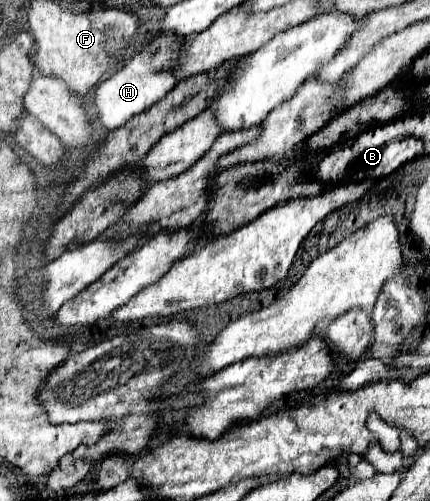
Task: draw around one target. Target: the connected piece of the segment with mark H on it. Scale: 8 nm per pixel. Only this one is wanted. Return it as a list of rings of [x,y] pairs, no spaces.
[[[162,35],[154,41],[154,45],[150,45],[150,49],[144,49],[134,59],[130,59],[122,71],[102,81],[92,93],[92,103],[98,111],[98,125],[104,127],[106,131],[114,131],[122,127],[130,117],[146,111],[156,101],[160,101],[176,85],[176,79],[170,73],[166,73],[166,69],[174,65],[182,43],[184,43],[182,37]]]

